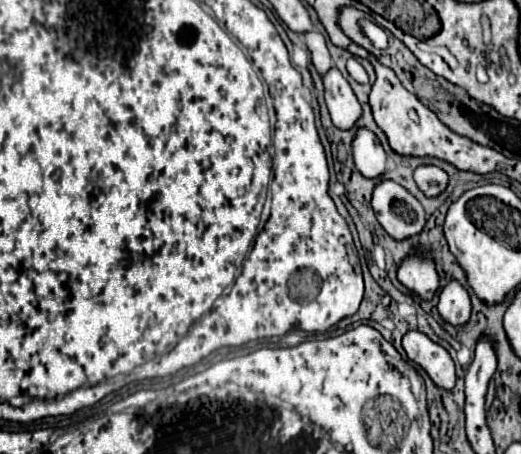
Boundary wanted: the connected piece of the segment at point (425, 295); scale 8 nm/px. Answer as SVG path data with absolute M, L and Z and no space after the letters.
M412 253L410 259L406 259L406 263L402 263L402 267L398 269L398 281L424 301L430 301L440 285L440 277L434 269L434 263L418 259L416 253Z

